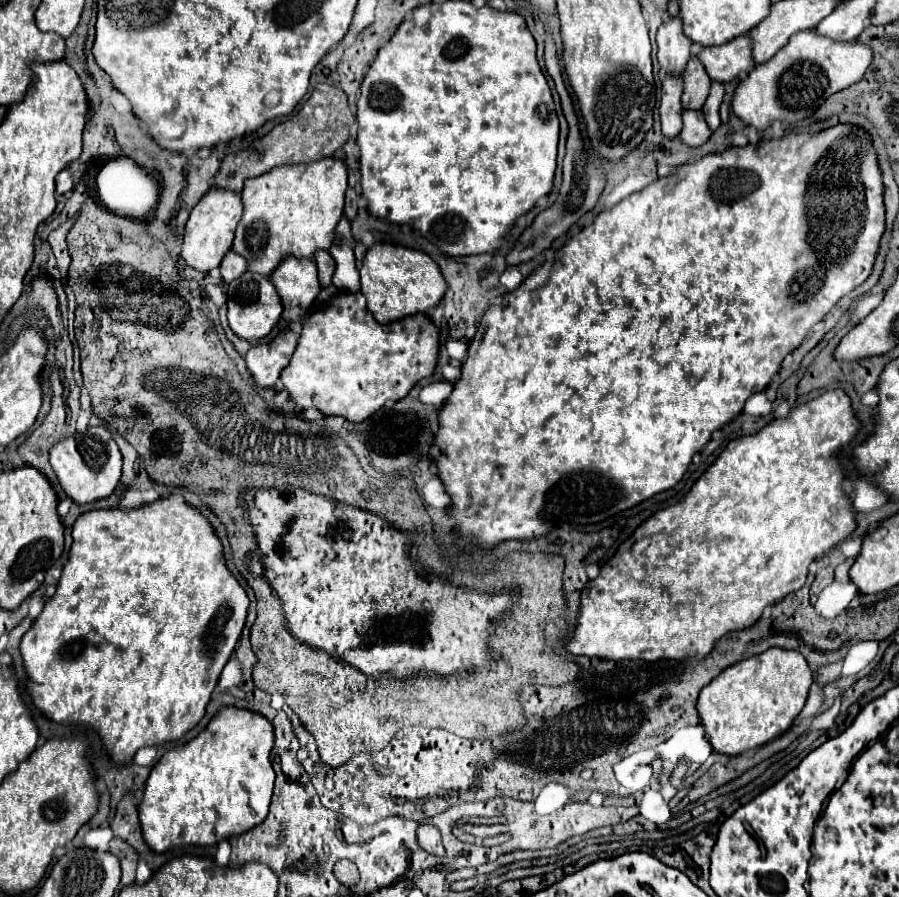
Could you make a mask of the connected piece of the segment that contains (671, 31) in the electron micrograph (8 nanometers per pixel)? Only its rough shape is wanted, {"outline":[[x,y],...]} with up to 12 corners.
{"outline":[[681,19],[657,31],[657,59],[667,75],[681,75],[691,53]]}

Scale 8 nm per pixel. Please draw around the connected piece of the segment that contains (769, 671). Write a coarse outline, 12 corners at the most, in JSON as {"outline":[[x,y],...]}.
{"outline":[[779,647],[725,669],[699,693],[715,753],[781,737],[813,673]]}

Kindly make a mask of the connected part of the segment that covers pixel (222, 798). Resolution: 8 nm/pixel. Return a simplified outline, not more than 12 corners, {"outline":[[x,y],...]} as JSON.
{"outline":[[223,707],[145,781],[149,847],[267,817],[273,725]]}

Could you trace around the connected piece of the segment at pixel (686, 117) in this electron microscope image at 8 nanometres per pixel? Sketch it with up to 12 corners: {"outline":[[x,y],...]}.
{"outline":[[683,111],[679,139],[701,147],[711,137],[701,111]]}

